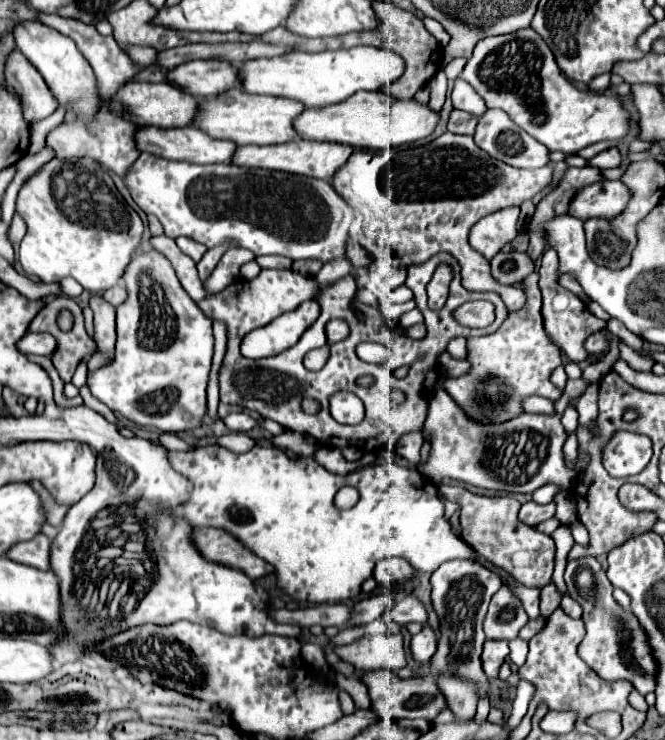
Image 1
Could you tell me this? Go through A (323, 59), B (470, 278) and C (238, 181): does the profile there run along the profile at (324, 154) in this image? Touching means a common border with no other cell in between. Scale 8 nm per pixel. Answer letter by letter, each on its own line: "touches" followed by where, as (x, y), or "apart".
A: apart
B: touches (343, 165)
C: touches (280, 171)

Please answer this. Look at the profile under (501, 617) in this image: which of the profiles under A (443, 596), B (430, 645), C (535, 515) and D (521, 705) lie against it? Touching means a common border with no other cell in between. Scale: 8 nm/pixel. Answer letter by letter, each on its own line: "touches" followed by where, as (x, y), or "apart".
A: touches (487, 611)
B: apart
C: apart
D: apart

